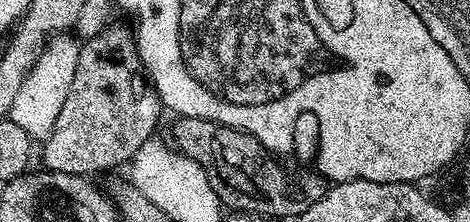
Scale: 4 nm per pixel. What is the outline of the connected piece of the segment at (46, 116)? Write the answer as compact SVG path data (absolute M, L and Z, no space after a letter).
M64 33L52 38L19 90L17 111L23 114L23 128L25 133L31 135L32 140L46 141L49 133L53 133L53 125L57 125L57 113L61 113L61 105L65 105L69 85L73 85L73 73L77 69L81 43L80 40L70 39L71 37L70 34Z

